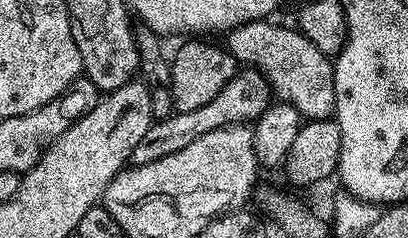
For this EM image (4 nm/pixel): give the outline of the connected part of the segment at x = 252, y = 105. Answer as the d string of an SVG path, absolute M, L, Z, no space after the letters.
M243 68L236 72L225 86L209 104L189 112L176 112L169 118L160 118L152 121L149 132L141 136L137 148L133 148L131 162L136 166L153 164L153 160L161 160L161 156L169 156L173 152L181 152L188 144L193 144L201 136L214 129L220 129L228 124L249 124L262 116L272 101L273 91L267 85L260 70Z

